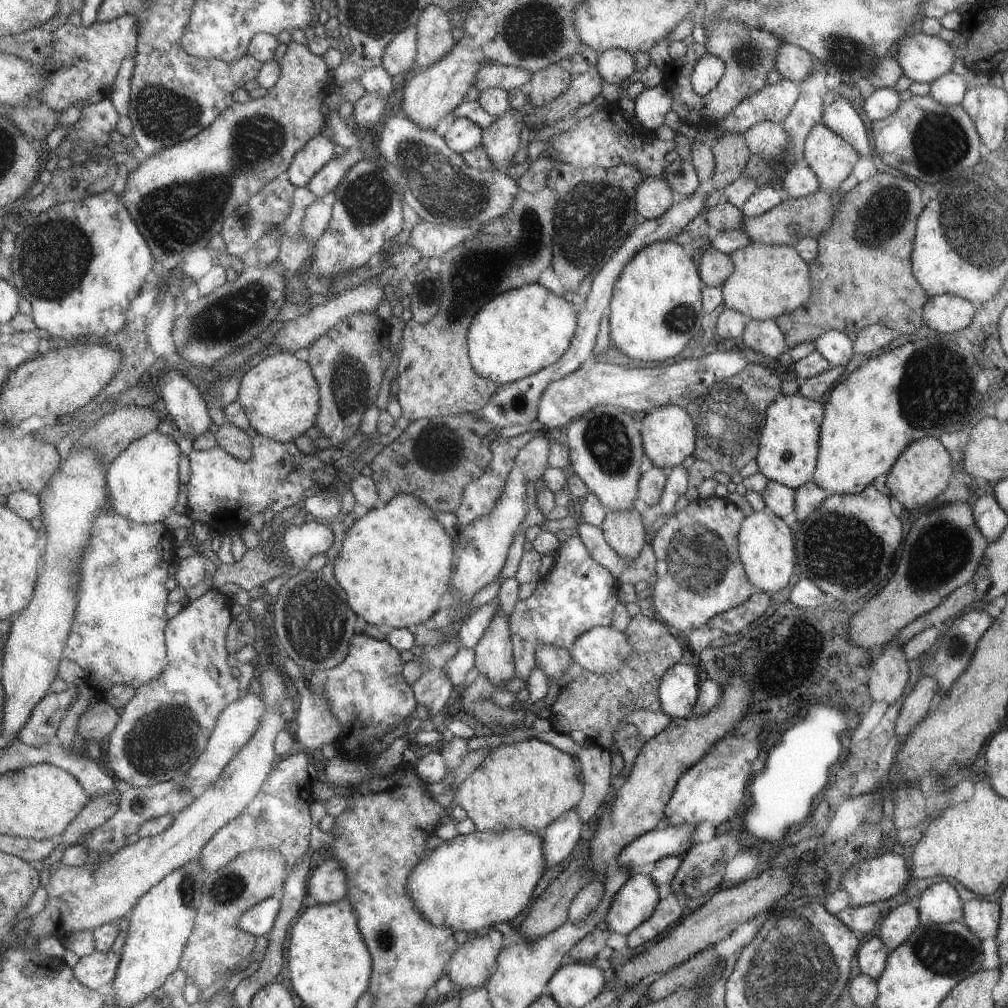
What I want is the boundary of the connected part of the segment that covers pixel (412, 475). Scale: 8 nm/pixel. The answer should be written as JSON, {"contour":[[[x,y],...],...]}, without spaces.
{"contour":[[[475,413],[436,416],[411,422],[403,434],[385,446],[370,464],[381,496],[377,507],[385,507],[397,496],[414,494],[436,511],[458,512],[468,486],[490,466],[494,458],[491,443],[498,438],[499,430],[500,427],[480,420]]]}

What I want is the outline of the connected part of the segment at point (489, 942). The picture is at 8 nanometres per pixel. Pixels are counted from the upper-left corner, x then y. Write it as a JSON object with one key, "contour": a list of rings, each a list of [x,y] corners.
{"contour":[[[490,929],[486,936],[470,936],[459,948],[447,967],[447,975],[460,992],[486,986],[494,974],[500,951],[503,950],[503,933]]]}

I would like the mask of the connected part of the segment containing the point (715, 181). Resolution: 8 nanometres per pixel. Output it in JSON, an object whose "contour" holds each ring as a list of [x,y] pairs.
{"contour":[[[740,133],[722,135],[711,143],[711,149],[715,168],[710,179],[714,190],[721,191],[743,175],[752,154]]]}

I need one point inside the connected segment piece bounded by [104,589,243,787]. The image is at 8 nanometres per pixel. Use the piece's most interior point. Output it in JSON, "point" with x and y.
{"point":[163,732]}

